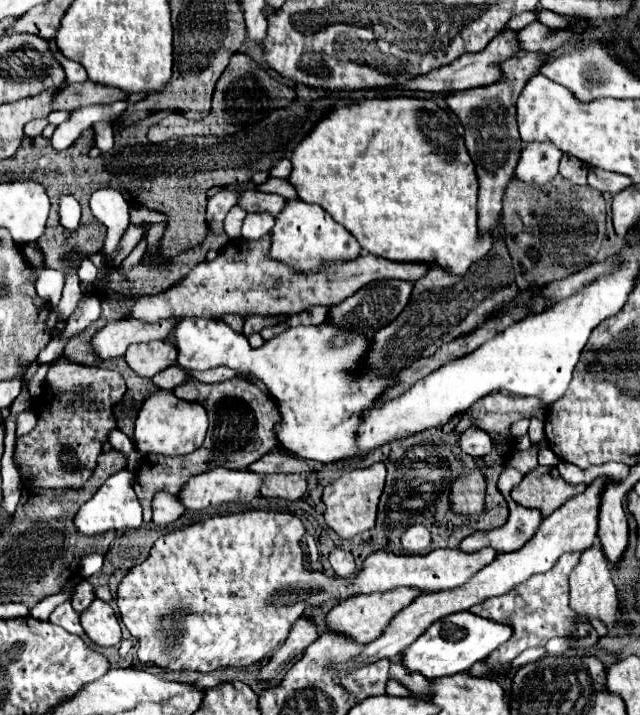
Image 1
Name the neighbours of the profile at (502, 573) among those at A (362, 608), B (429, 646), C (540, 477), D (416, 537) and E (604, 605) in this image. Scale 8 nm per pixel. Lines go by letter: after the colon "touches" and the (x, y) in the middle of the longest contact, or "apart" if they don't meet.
A: touches (393, 617)
B: touches (429, 627)
C: touches (565, 500)
D: apart
E: touches (589, 547)

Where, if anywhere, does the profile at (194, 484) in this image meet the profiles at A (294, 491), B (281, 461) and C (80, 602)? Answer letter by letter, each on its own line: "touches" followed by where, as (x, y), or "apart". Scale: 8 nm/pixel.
A: touches (262, 486)
B: touches (255, 472)
C: apart

